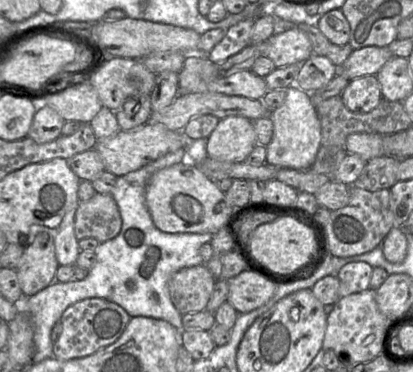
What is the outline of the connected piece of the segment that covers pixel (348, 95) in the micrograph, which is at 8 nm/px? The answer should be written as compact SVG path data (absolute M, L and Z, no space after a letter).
M366 75L349 81L340 96L345 106L354 113L370 112L382 100L376 75Z

